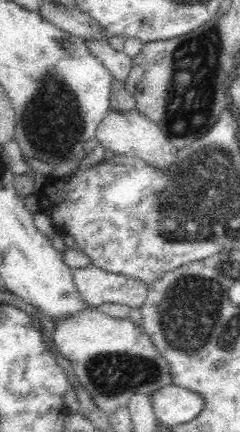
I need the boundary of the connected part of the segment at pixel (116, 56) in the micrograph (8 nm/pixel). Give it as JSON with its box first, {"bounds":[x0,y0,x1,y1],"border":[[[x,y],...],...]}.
{"bounds":[84,40,132,82],"border":[[[89,40],[84,42],[87,49],[95,55],[117,81],[125,82],[132,69],[132,58],[124,51],[112,48],[106,40]]]}

